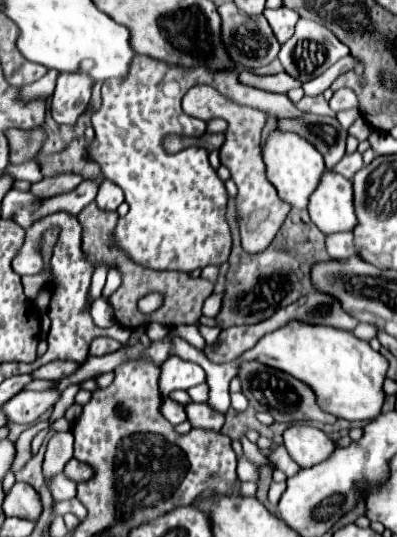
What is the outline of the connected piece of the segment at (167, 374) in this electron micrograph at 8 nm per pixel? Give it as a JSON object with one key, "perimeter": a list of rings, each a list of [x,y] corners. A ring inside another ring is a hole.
{"perimeter":[[[171,355],[161,367],[159,383],[161,383],[161,395],[163,397],[167,397],[171,391],[177,391],[177,389],[187,391],[187,389],[191,389],[203,381],[205,381],[205,371],[195,363],[183,361],[177,355]]]}

